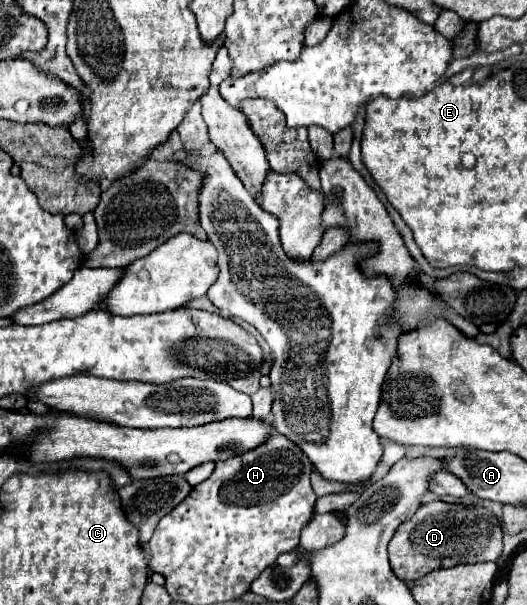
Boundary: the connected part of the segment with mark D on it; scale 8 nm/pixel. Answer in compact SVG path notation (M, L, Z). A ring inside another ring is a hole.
M430 502L398 526L388 544L392 572L406 584L414 584L436 568L452 568L458 564L496 562L502 554L502 528L492 512L478 506L462 506L448 502Z

